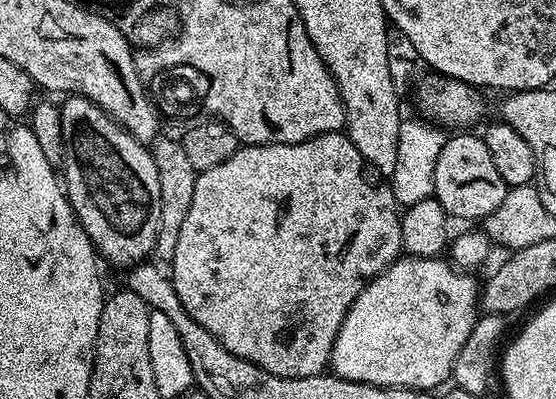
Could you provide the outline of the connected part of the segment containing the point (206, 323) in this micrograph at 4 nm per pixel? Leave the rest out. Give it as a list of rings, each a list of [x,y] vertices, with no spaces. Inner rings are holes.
[[[335,131],[334,133],[322,133],[318,137],[310,137],[301,143],[249,143],[247,145],[237,146],[236,151],[230,157],[226,157],[226,161],[222,161],[218,165],[214,165],[210,169],[199,172],[196,176],[196,184],[194,185],[194,199],[190,204],[190,211],[186,216],[186,221],[179,230],[178,245],[175,246],[174,255],[170,260],[170,278],[174,289],[178,293],[178,297],[182,301],[182,305],[186,309],[186,313],[190,313],[190,317],[194,317],[194,321],[198,321],[198,325],[202,325],[202,329],[206,329],[215,339],[226,349],[230,349],[230,353],[234,353],[238,357],[242,357],[246,361],[250,361],[254,365],[258,365],[262,369],[266,369],[266,373],[277,375],[278,377],[290,377],[297,379],[298,377],[310,377],[311,375],[323,375],[329,366],[332,357],[332,346],[338,337],[338,329],[342,325],[342,321],[346,317],[346,313],[350,309],[350,305],[354,305],[354,301],[358,297],[358,293],[362,293],[362,289],[374,277],[378,277],[387,269],[393,261],[401,258],[402,255],[402,229],[400,228],[400,217],[402,211],[398,206],[394,193],[392,192],[391,182],[385,181],[362,157],[362,153],[358,153],[358,149],[354,149],[354,141],[350,141],[347,134]]]

